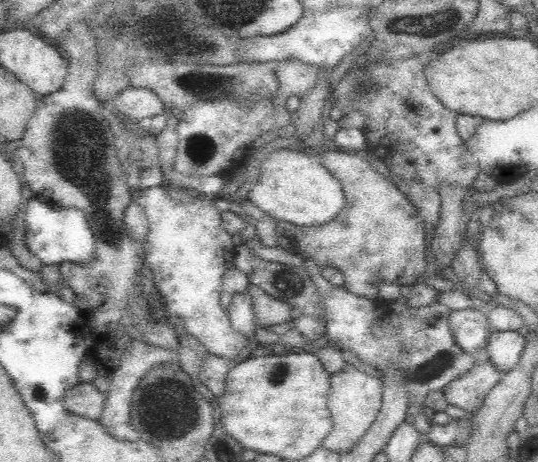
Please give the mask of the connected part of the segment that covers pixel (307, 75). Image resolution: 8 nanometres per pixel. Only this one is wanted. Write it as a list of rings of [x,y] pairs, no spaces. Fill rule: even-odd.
[[[287,58],[275,62],[279,90],[277,90],[277,102],[281,108],[287,108],[287,100],[291,96],[307,96],[317,86],[317,76],[321,72],[319,66],[307,64],[303,60]]]

